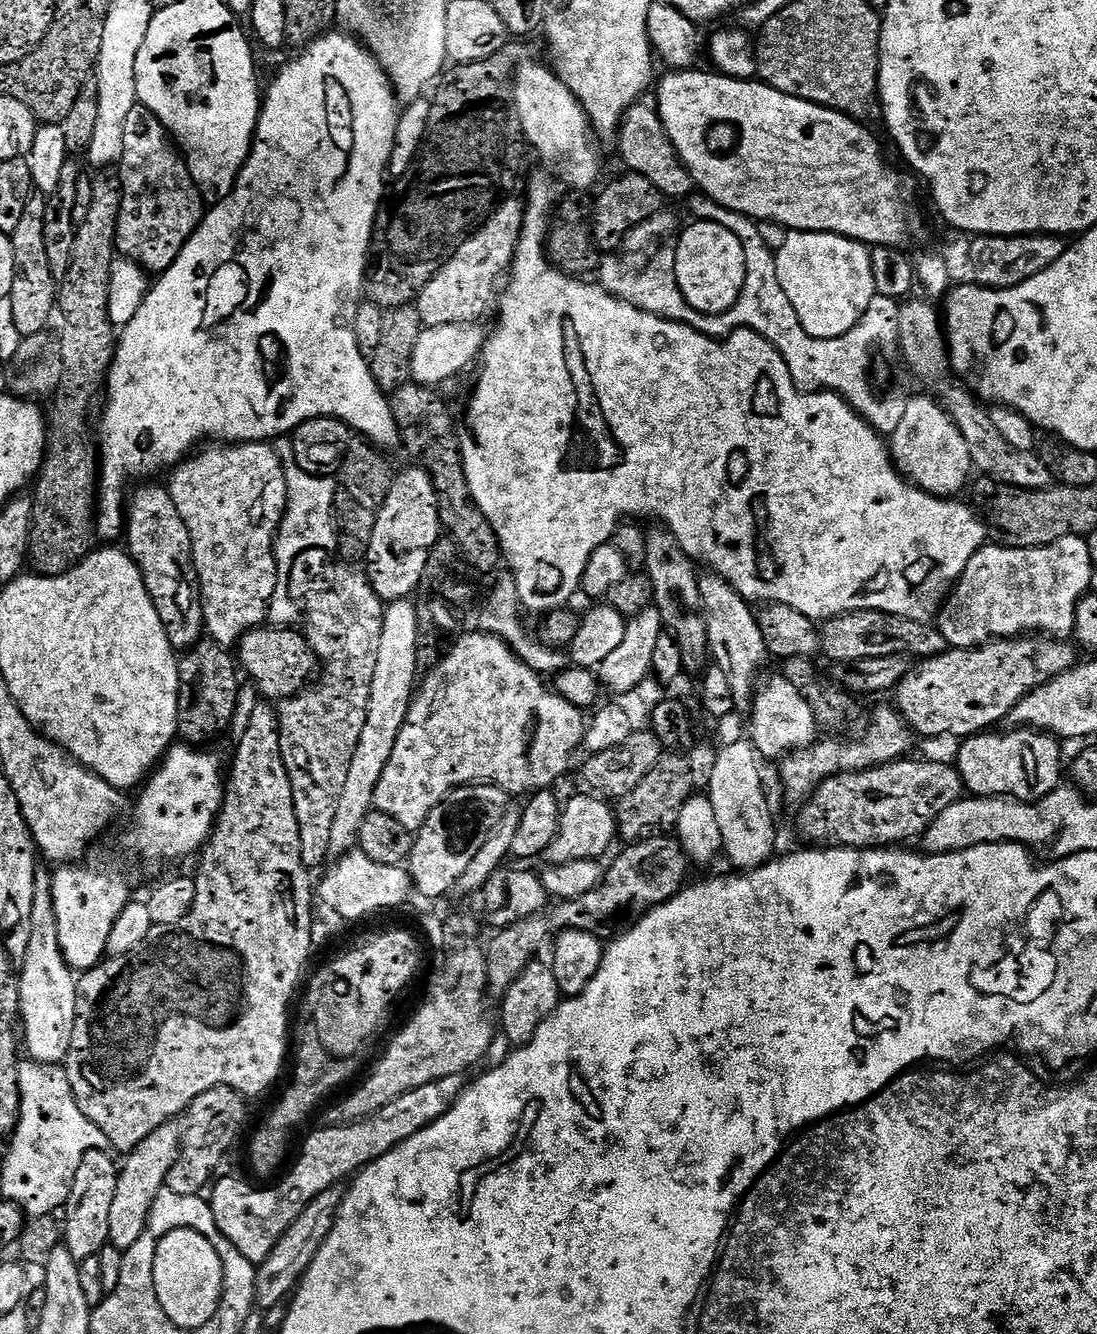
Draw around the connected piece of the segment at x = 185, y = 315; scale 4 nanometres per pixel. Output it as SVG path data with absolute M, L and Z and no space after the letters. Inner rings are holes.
M332 30L323 36L319 36L313 44L308 45L296 57L277 74L272 80L272 85L267 85L266 91L262 96L260 105L260 118L256 121L256 134L252 138L252 148L248 152L248 161L244 163L244 169L240 171L240 177L236 179L232 192L225 200L215 201L205 211L204 220L196 228L194 235L188 239L186 246L178 254L178 258L172 263L165 272L159 273L160 280L152 287L149 287L145 300L140 305L138 312L130 322L122 328L116 341L116 356L112 359L112 365L108 371L108 379L106 381L106 395L102 400L102 408L104 404L104 417L98 420L98 499L96 501L96 536L104 539L104 542L116 542L121 539L122 533L126 528L126 497L129 495L128 483L131 480L140 480L136 482L144 482L149 478L156 478L159 472L167 473L169 470L175 469L195 449L197 446L203 445L205 442L227 442L229 445L238 443L255 444L257 442L272 442L277 438L287 437L296 431L298 425L307 420L314 418L322 418L323 416L333 416L334 419L347 424L353 433L361 432L365 441L371 442L375 447L381 450L389 450L388 448L400 448L401 430L396 425L395 416L392 413L392 405L389 397L378 386L378 382L374 382L372 378L372 365L358 350L358 338L354 338L354 318L358 314L364 296L364 281L370 263L370 249L374 244L374 229L376 226L376 217L382 211L382 201L386 196L386 188L384 192L384 180L386 181L386 173L388 171L388 163L392 157L394 150L394 138L396 137L396 122L398 119L398 101L395 92L392 91L392 85L389 84L387 76L381 71L379 64L372 59L371 53L361 44L361 41L353 38L351 35L345 34L340 30Z

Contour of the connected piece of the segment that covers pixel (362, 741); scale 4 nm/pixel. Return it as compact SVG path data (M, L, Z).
M411 599L397 600L389 603L384 610L382 642L378 642L378 666L374 666L366 726L362 726L362 738L358 738L358 750L354 750L350 774L346 774L346 786L343 787L338 814L331 827L331 855L336 858L357 847L362 822L374 808L378 778L382 778L382 770L386 770L386 762L390 762L390 754L398 742L398 734L406 722L408 708L414 699L414 689L418 684L416 647L420 645L422 629L412 603Z

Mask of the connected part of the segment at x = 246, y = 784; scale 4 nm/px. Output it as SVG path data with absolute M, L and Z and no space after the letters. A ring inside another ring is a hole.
M260 702L254 706L250 726L234 748L236 757L232 760L232 773L229 771L226 776L224 805L221 806L220 814L216 817L216 826L212 829L211 837L202 849L202 855L199 857L201 858L200 869L194 872L196 893L190 914L186 914L186 918L182 918L182 922L177 924L154 926L150 934L146 934L144 941L134 950L130 950L130 954L108 956L96 967L88 969L76 981L74 1034L70 1038L70 1050L66 1061L68 1084L72 1088L82 1114L86 1114L86 1118L90 1118L94 1126L104 1131L109 1145L113 1149L116 1147L121 1154L135 1150L163 1124L171 1124L177 1118L183 1117L194 1102L194 1098L206 1094L208 1090L233 1088L245 1098L260 1096L279 1078L280 1071L284 1068L284 1055L288 1052L288 1007L291 1006L292 995L300 984L300 975L308 964L308 955L313 955L314 952L311 944L314 880L312 884L311 878L308 877L311 876L310 870L302 860L294 790L291 788L291 778L288 777L280 745L281 727L277 709L271 703Z

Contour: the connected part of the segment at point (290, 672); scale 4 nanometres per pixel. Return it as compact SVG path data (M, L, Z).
M261 626L247 632L238 645L238 664L259 695L268 702L281 702L305 691L308 679L318 672L318 657L299 631L287 627Z

